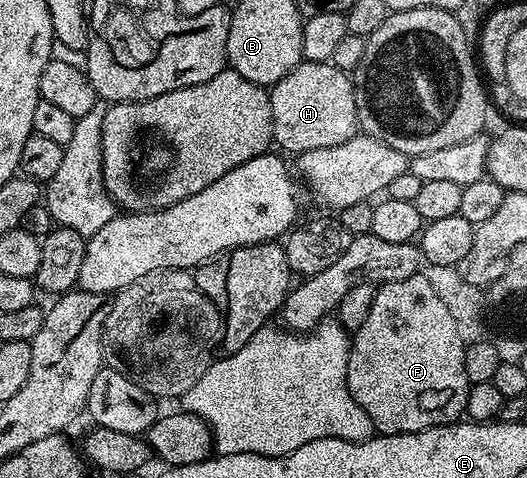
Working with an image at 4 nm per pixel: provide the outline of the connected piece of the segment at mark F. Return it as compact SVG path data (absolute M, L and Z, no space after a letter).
M417 275L410 279L383 282L376 289L376 294L370 307L370 315L366 319L366 323L362 323L362 327L355 330L354 336L350 341L350 348L348 350L348 386L350 387L350 395L356 400L358 407L362 407L362 411L366 411L366 415L370 415L372 428L380 435L390 433L417 433L435 425L447 425L455 422L464 413L466 399L468 398L469 384L466 379L464 347L465 343L461 336L458 335L457 324L453 316L450 315L449 308L442 303L442 299L439 298L438 292L434 291L434 287L430 285L428 278L423 275Z

